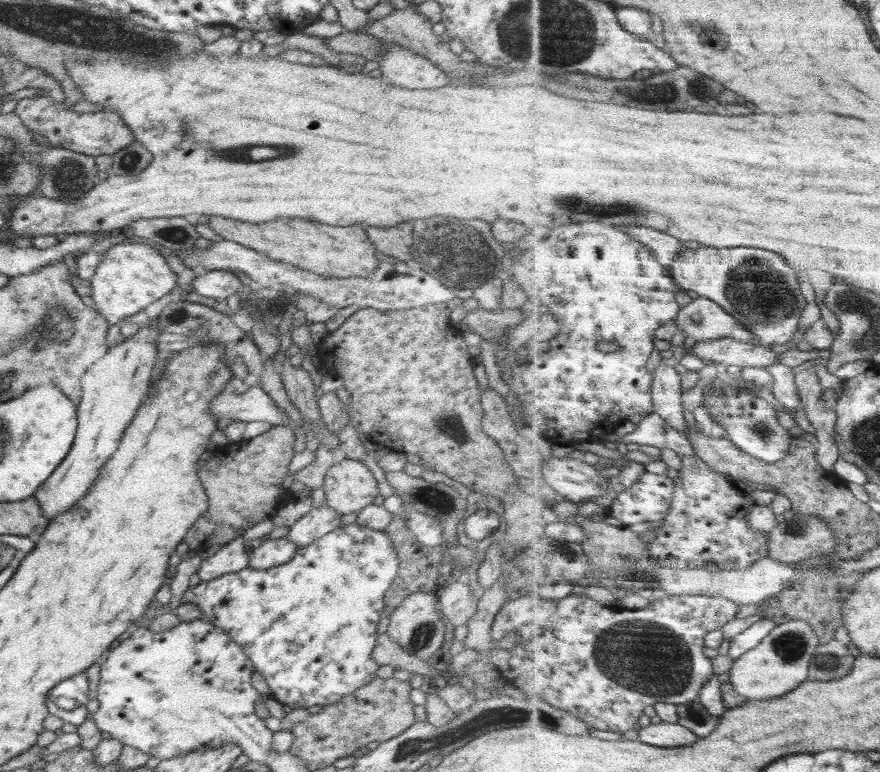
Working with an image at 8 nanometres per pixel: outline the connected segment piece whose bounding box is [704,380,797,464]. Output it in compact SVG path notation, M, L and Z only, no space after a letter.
M717 380L712 385L706 385L704 406L708 414L724 428L725 437L754 458L772 464L780 463L790 454L792 438L797 436L797 432L784 428L778 418L778 410L764 396L756 396L748 388L729 386Z

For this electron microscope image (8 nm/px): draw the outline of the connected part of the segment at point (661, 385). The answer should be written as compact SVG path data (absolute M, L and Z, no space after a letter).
M661 360L653 376L655 380L653 384L654 412L666 418L682 434L687 434L688 422L686 421L681 374L674 366L668 366L664 360Z

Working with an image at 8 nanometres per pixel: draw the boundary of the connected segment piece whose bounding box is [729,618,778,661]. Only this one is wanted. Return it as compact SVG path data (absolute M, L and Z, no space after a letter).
M762 618L741 633L735 633L731 641L729 656L737 661L754 648L759 647L778 626L772 618Z

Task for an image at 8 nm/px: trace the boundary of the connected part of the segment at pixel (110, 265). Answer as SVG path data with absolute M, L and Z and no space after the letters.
M116 244L110 249L101 249L102 260L91 279L92 300L95 309L108 321L108 324L120 325L128 316L134 316L144 311L152 302L160 300L173 289L177 288L177 275L167 266L167 262L160 253L144 244Z

